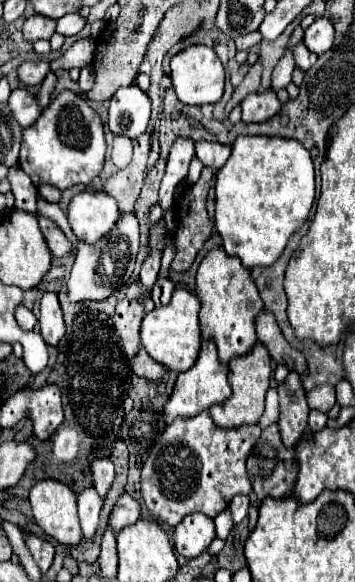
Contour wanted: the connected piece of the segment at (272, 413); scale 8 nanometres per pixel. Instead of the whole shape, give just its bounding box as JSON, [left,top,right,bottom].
[258,389,278,429]

